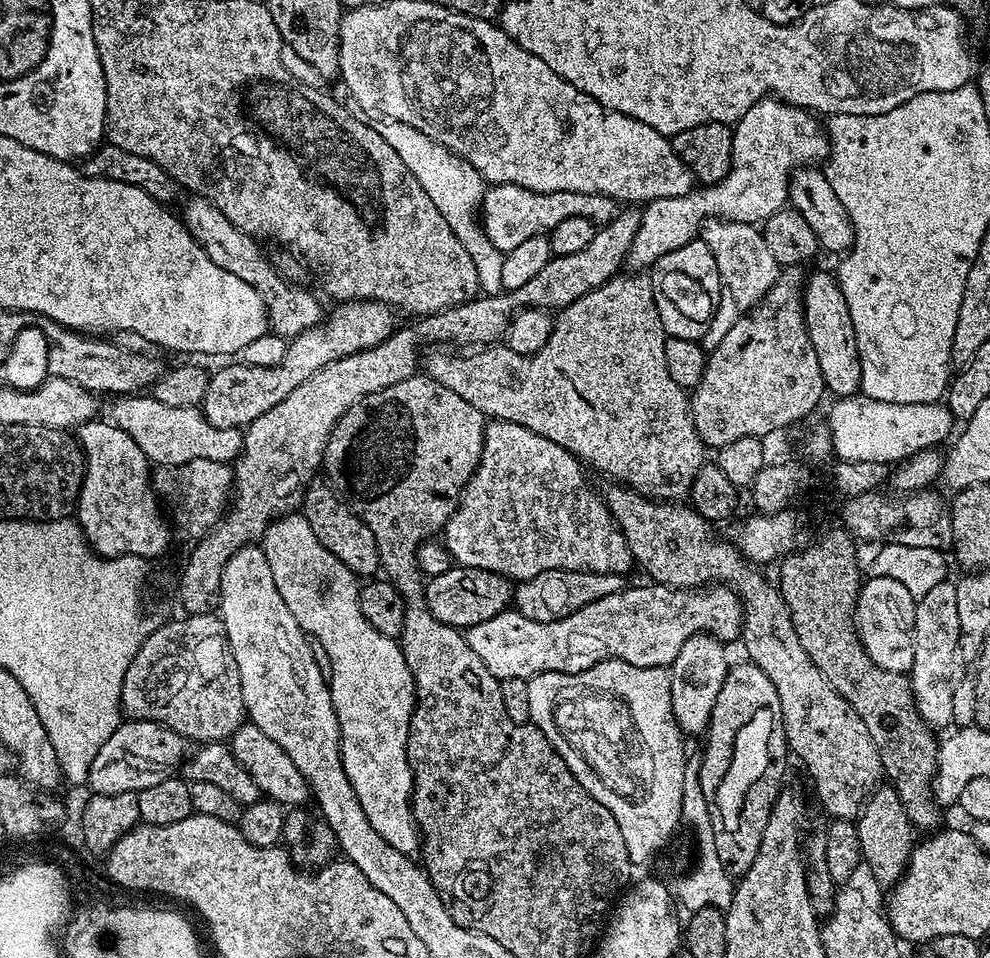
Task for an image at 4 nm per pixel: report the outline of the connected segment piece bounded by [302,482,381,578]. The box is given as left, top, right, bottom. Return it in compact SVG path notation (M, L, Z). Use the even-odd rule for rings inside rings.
M313 483L304 499L302 514L310 522L310 530L314 530L318 542L322 542L322 546L326 546L326 550L330 550L330 554L334 554L334 558L338 558L338 562L346 565L357 578L375 577L381 571L380 551L370 526L366 526L341 497L341 501L336 497L335 487L324 484Z

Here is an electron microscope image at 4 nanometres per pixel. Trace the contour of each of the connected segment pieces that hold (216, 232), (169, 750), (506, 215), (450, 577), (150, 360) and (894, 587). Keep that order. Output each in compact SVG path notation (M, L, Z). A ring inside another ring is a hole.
M192 198L192 201L185 206L184 212L182 211L182 219L194 242L198 242L198 246L202 246L206 254L210 254L210 258L218 267L230 270L230 274L238 274L238 278L250 282L250 286L258 290L258 294L268 306L270 328L275 335L293 338L302 334L307 328L315 328L321 323L322 312L320 316L319 302L306 289L283 280L276 273L275 266L264 257L256 245L259 244L257 237L248 236L242 230L238 230L238 226L234 226L234 222L230 222L230 218L226 218L226 214L218 210L218 206L203 198Z
M128 718L116 727L110 738L106 738L102 750L94 758L87 787L93 788L93 793L102 796L123 792L138 793L175 777L189 755L190 741L187 737L153 720Z
M493 184L487 189L482 205L482 227L490 242L498 251L502 253L514 250L514 246L519 246L521 242L526 242L526 238L551 233L562 218L586 218L597 226L609 224L618 215L618 204L611 196L599 196L593 192L535 192L526 190L522 186L513 184Z
M453 566L444 574L431 577L424 585L424 601L428 604L430 614L434 614L438 622L461 630L467 630L478 622L486 622L486 618L494 618L509 611L513 600L513 581L497 572L477 568Z
M49 323L46 328L48 350L48 375L66 378L97 394L116 392L115 394L140 394L151 389L162 374L162 367L152 356L144 352L131 352L128 348L119 348L111 344L108 338L93 338L91 335L76 332L73 328L64 328L60 324Z
M869 575L863 581L856 600L856 630L860 633L866 654L870 654L882 670L909 671L910 657L914 651L917 603L917 597L912 596L902 582L894 582L894 578Z

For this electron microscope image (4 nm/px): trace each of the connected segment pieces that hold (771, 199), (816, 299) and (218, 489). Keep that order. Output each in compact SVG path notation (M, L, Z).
M765 98L750 106L750 110L746 110L744 117L734 125L732 169L727 178L717 184L697 187L681 196L647 201L640 214L638 234L634 234L634 242L628 251L627 267L632 270L651 269L658 257L670 254L697 239L701 235L701 225L706 220L720 217L723 220L737 220L738 223L756 226L769 220L775 212L781 212L789 203L788 186L794 173L805 166L816 166L827 161L830 151L828 133L815 119L819 120L809 109L795 108L779 98Z
M830 271L816 272L807 277L802 289L804 326L818 354L818 366L822 370L824 387L833 397L855 397L861 391L862 362L859 358L858 339L850 309L840 289L837 277Z
M194 458L194 462L161 467L155 473L154 487L159 499L166 505L171 519L176 519L181 530L189 532L192 538L199 538L204 533L211 532L228 511L234 495L234 468L231 463Z

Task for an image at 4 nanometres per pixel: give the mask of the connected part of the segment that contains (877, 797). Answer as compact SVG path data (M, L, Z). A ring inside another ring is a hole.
M891 786L877 787L876 791L864 801L862 811L855 821L858 842L863 863L868 864L872 876L885 890L900 883L908 868L908 859L914 847L914 829L908 820L906 810Z

